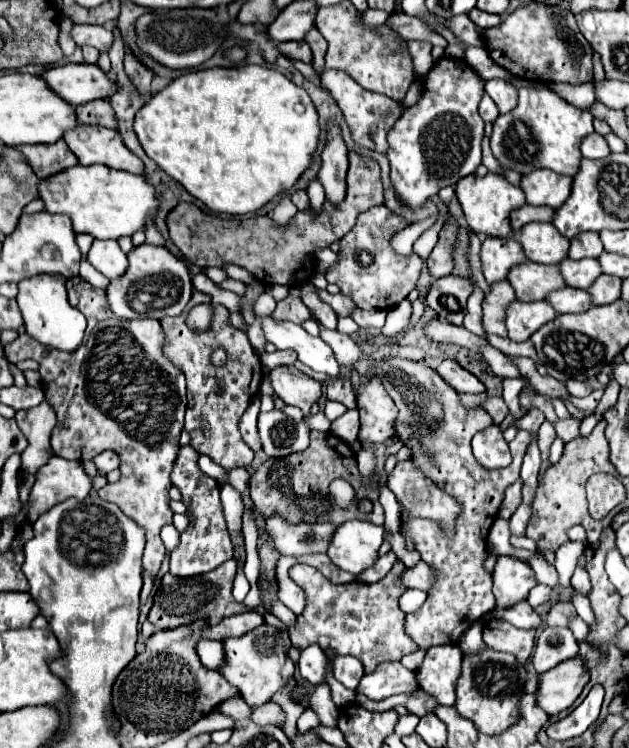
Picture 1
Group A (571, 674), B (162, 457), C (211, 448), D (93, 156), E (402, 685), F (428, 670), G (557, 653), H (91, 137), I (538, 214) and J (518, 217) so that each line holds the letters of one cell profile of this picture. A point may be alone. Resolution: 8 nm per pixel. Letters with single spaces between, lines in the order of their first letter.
A
B
C
D H
E
F
G
I J

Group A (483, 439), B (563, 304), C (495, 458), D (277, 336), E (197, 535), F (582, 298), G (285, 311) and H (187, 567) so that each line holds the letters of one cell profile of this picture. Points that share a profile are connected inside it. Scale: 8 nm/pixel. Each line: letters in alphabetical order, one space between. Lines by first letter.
A C
B F
D
E H
G

